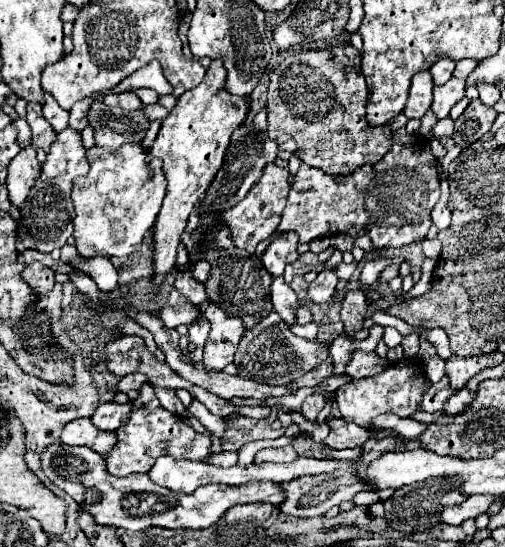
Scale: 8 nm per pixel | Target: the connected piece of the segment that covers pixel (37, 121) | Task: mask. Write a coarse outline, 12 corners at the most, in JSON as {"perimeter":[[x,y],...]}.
{"perimeter":[[28,103],[32,147],[48,153],[56,131],[44,121],[40,103]]}

